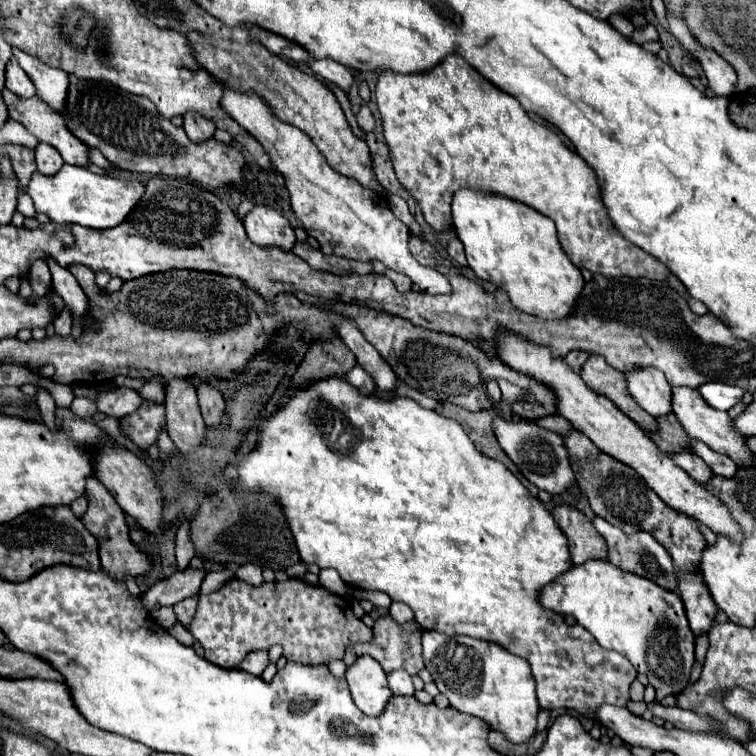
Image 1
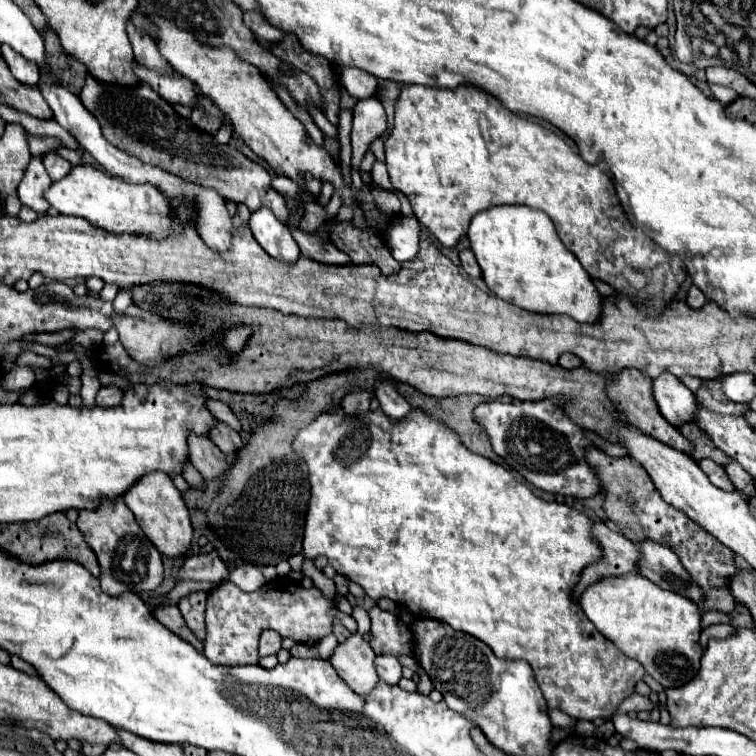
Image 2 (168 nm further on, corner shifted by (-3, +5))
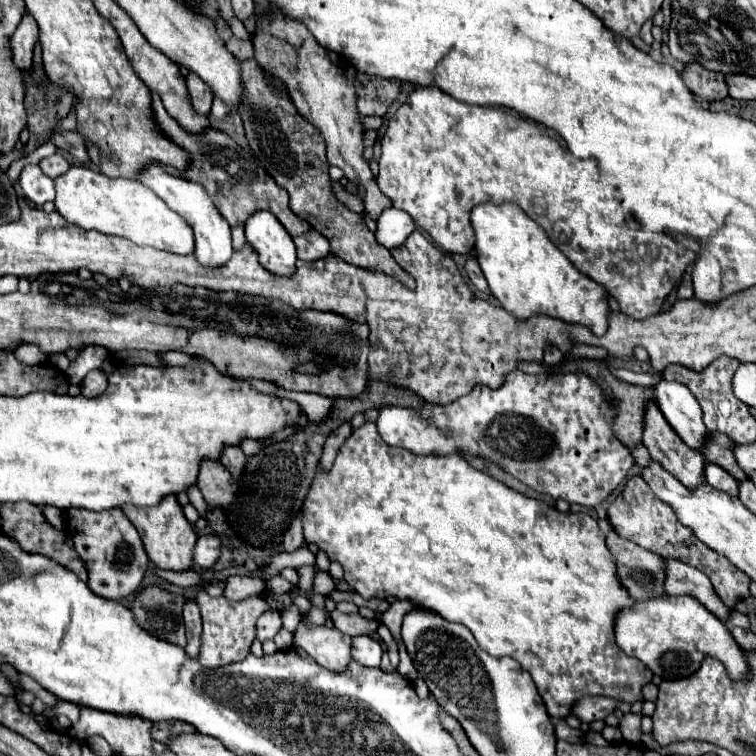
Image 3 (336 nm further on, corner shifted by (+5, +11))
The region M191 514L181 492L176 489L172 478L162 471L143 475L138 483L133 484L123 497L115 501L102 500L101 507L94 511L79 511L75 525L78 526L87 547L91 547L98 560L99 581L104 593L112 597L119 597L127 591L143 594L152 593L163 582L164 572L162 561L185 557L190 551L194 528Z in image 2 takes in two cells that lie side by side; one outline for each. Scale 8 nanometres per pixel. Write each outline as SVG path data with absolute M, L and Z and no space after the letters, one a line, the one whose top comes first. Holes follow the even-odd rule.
M156 471L143 475L138 483L129 488L123 500L126 506L132 511L139 523L142 532L164 556L164 559L176 559L185 557L190 551L194 528L192 526L191 514L181 492L176 489L172 478L162 471Z
M123 497L115 501L104 499L101 507L94 511L79 511L75 525L82 532L87 547L91 547L96 554L100 568L99 581L104 593L112 597L119 597L127 591L150 594L161 585L167 573L162 567L162 561L165 565L164 556L142 532Z

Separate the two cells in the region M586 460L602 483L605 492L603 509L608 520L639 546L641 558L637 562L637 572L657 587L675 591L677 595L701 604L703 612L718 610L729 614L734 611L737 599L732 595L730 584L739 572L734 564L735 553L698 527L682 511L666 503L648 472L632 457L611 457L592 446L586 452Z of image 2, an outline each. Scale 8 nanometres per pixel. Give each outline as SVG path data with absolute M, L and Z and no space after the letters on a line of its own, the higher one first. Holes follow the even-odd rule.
M592 446L586 452L586 460L602 483L605 492L603 509L606 516L615 523L619 532L634 544L638 545L646 539L651 539L672 550L703 591L703 612L718 610L729 614L734 611L737 599L732 595L730 584L739 572L734 564L735 553L729 547L724 547L702 527L698 527L682 511L666 503L654 487L648 472L632 457L611 457L600 448Z
M646 539L638 544L641 558L637 562L637 572L657 587L675 591L696 604L701 604L705 595L694 582L678 556L661 543Z

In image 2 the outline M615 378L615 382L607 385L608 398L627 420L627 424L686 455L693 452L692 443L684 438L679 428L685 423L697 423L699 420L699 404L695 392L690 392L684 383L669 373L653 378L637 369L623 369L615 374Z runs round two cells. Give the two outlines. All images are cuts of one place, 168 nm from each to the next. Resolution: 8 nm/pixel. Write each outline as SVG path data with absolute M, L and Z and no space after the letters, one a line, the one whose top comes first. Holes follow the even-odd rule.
M623 369L623 371L615 374L615 378L615 382L609 382L607 385L608 398L621 416L627 420L627 424L636 427L636 429L643 431L643 433L660 441L660 443L664 443L664 445L686 453L686 455L693 452L693 445L689 442L689 439L685 439L679 428L668 423L657 410L657 403L653 398L653 377L649 377L649 375L641 373L637 369Z
M669 373L653 378L653 398L657 410L674 427L680 428L685 423L697 423L699 404L695 392Z

